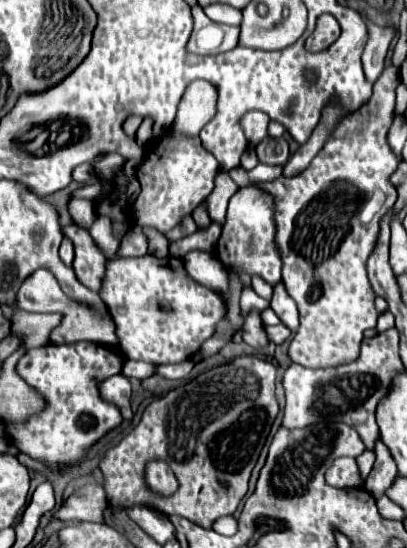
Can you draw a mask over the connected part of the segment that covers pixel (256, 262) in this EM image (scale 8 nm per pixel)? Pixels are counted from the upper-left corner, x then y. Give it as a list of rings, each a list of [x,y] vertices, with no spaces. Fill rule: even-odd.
[[[258,187],[238,189],[230,199],[226,225],[222,227],[216,255],[228,269],[236,271],[236,275],[256,273],[274,285],[274,281],[280,281],[282,277],[282,261],[278,257],[278,251],[274,249],[276,229],[272,221],[272,211],[274,211],[274,201],[268,193],[262,193]]]

